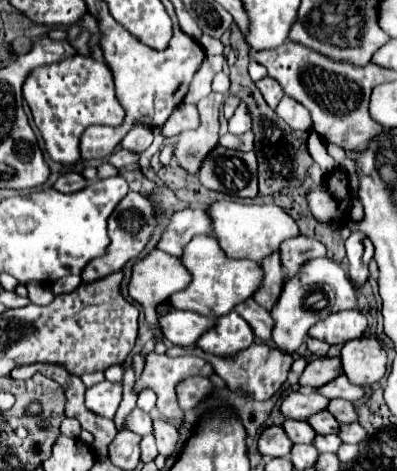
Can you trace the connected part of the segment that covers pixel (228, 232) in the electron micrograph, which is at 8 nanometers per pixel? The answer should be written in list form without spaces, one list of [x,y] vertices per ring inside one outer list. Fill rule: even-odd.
[[[234,200],[216,201],[210,207],[210,217],[220,247],[232,259],[250,259],[260,263],[264,257],[280,251],[282,241],[300,235],[296,221],[278,205],[246,205]]]

